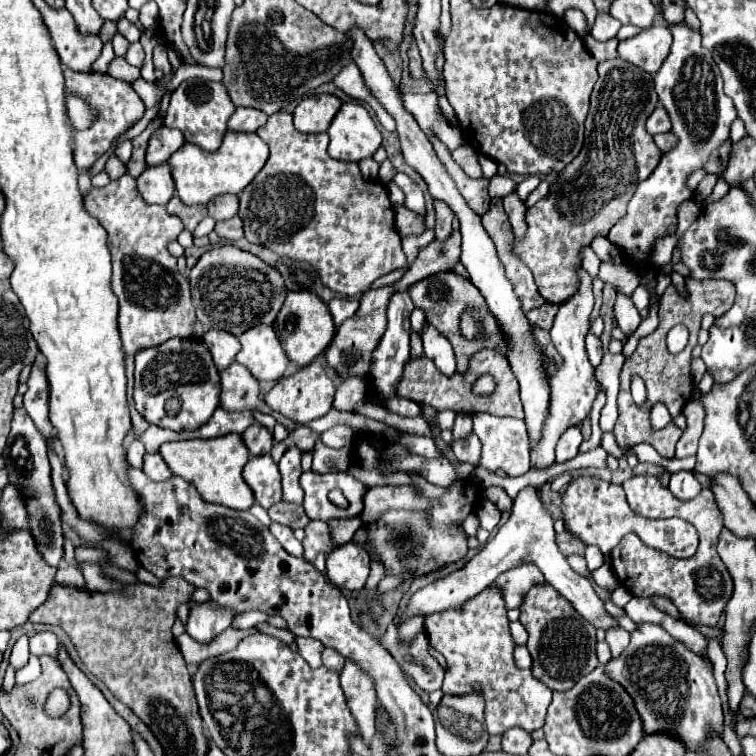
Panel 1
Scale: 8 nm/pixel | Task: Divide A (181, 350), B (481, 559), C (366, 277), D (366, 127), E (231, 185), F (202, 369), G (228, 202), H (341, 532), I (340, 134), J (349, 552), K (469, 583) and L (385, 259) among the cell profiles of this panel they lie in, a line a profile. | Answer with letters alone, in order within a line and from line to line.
A F
B K
C L
D I
E
G
H
J

